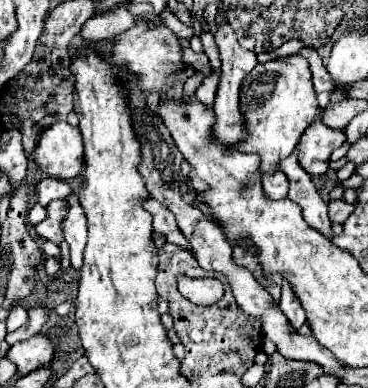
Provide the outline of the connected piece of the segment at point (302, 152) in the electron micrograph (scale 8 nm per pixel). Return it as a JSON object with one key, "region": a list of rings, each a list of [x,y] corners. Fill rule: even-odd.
{"region":[[[316,120],[310,128],[304,130],[296,146],[298,162],[308,174],[324,176],[330,170],[330,154],[344,142],[346,134],[342,130],[330,130]]]}

